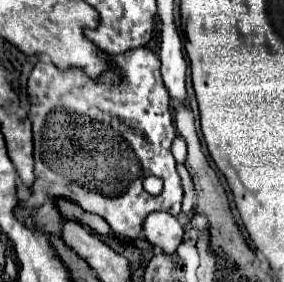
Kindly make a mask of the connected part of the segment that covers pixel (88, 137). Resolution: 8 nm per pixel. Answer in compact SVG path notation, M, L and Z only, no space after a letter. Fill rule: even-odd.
M134 48L114 56L112 60L118 62L118 70L108 70L100 80L92 80L76 68L60 72L46 60L40 60L28 78L28 118L34 132L38 178L34 182L32 196L22 200L18 214L24 216L30 226L38 226L44 234L60 232L60 210L56 206L58 198L76 202L86 212L102 216L116 234L128 236L130 240L142 236L142 224L150 212L168 212L172 216L182 212L182 182L170 152L172 140L176 138L176 126L170 110L170 94L166 92L160 76L160 60L148 48ZM150 174L164 180L164 190L158 196L152 196L142 188L142 180Z

